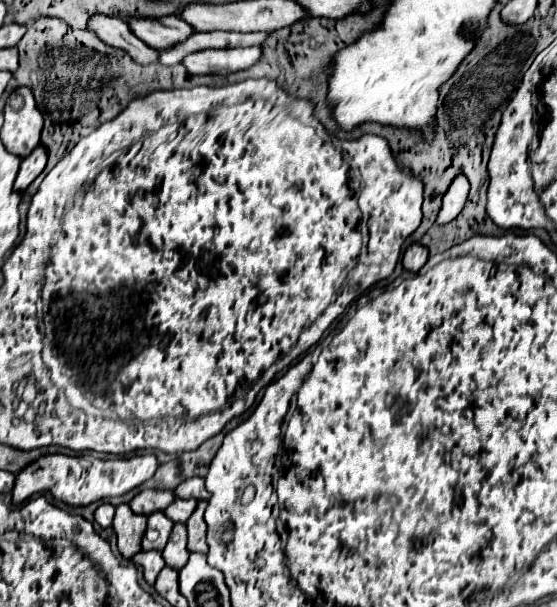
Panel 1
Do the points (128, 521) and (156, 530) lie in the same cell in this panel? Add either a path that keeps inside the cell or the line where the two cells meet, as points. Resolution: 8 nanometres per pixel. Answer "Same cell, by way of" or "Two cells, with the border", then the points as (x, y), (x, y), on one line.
Two cells, with the border (142, 550), (142, 540), (147, 529), (147, 516)

